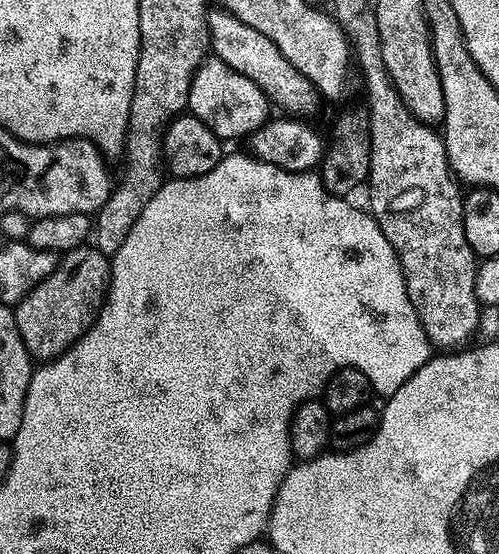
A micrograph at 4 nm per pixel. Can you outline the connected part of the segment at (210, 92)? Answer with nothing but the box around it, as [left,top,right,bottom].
[187,57,268,139]

